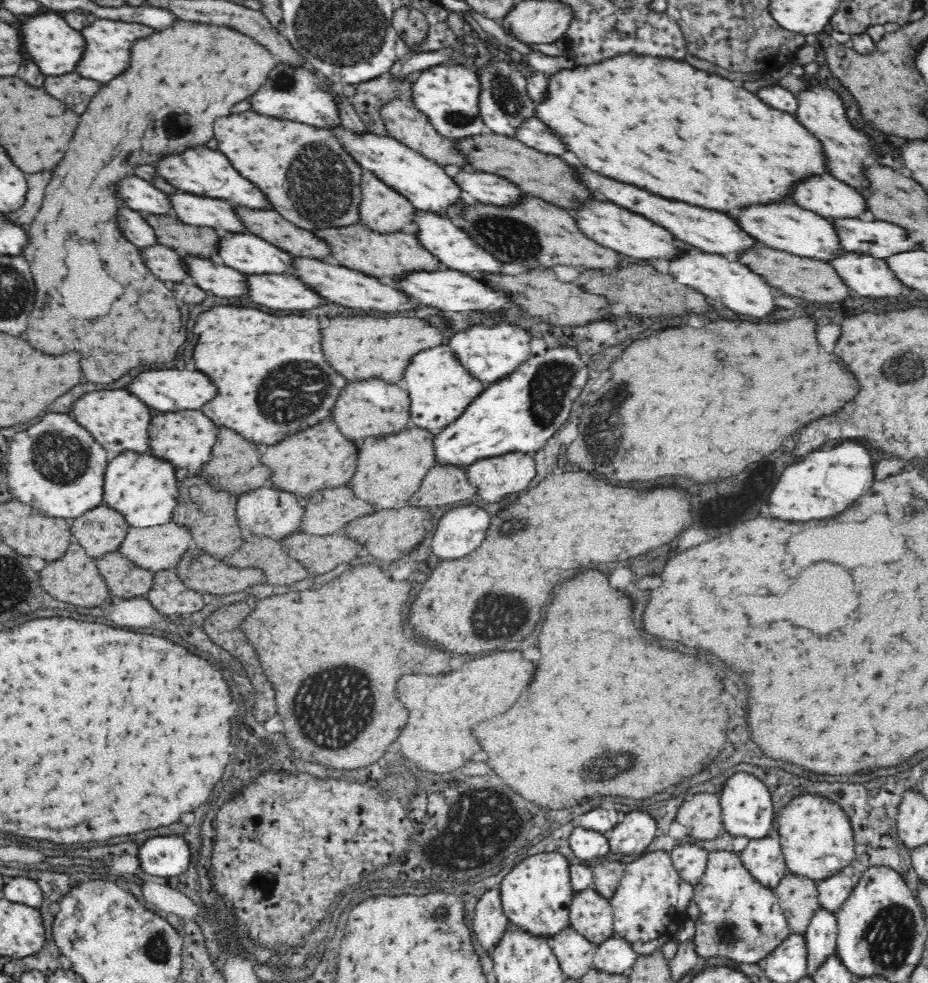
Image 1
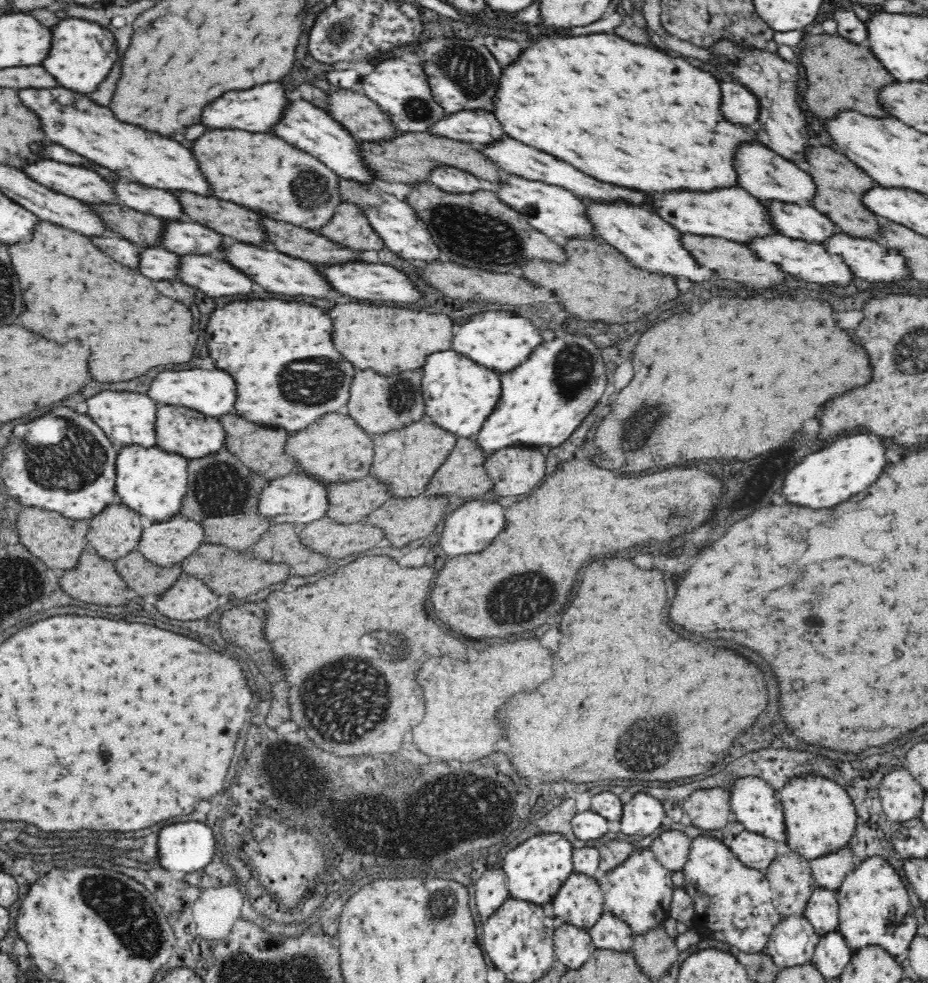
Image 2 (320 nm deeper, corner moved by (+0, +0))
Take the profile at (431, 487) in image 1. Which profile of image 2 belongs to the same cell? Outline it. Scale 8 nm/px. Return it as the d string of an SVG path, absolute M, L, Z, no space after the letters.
M458 438L450 458L432 476L424 494L428 497L458 496L476 498L490 490L490 480L482 466L482 454L476 442L468 438Z

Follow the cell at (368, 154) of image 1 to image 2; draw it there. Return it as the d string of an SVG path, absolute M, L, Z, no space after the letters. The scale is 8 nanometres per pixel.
M292 96L296 102L292 102L286 120L274 132L278 136L286 138L290 144L302 148L304 152L310 152L312 156L318 156L326 166L336 171L342 179L358 182L360 184L372 184L378 182L378 174L366 161L365 152L362 151L362 141L352 135L341 121L334 119L325 109L318 108L311 102L302 102L302 98Z

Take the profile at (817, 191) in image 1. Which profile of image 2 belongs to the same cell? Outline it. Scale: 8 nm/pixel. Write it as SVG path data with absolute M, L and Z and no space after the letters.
M746 144L742 146L742 152L736 156L738 174L740 174L740 186L746 188L752 196L766 198L769 201L786 202L788 204L812 204L818 194L818 185L814 177L808 172L808 168L794 163L785 157L778 156L776 151Z

